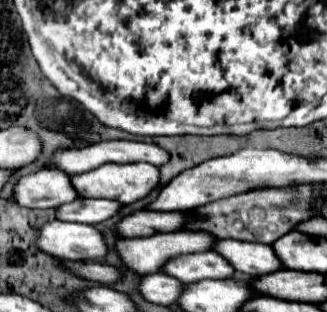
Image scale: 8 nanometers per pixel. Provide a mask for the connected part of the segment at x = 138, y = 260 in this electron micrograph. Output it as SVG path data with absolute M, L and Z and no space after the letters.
M179 230L179 232L169 232L169 234L157 234L157 236L149 236L149 238L129 238L129 240L121 240L117 244L117 252L121 256L121 260L125 262L125 268L137 274L155 274L161 272L163 266L183 254L193 254L193 252L209 252L217 242L217 236L213 236L211 232L203 232L203 230Z

